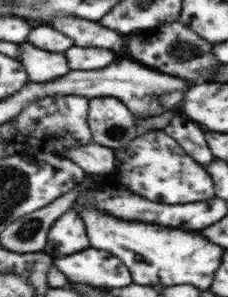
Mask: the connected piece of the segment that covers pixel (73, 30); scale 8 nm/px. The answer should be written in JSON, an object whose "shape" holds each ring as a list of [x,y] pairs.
{"shape":[[[54,16],[48,24],[54,24],[54,28],[58,32],[72,38],[74,44],[78,44],[78,46],[108,48],[108,50],[114,50],[116,54],[122,54],[126,48],[124,40],[118,32],[108,30],[108,28],[100,26],[98,22],[90,22],[90,20],[82,20],[82,18],[74,18],[74,16]]]}

